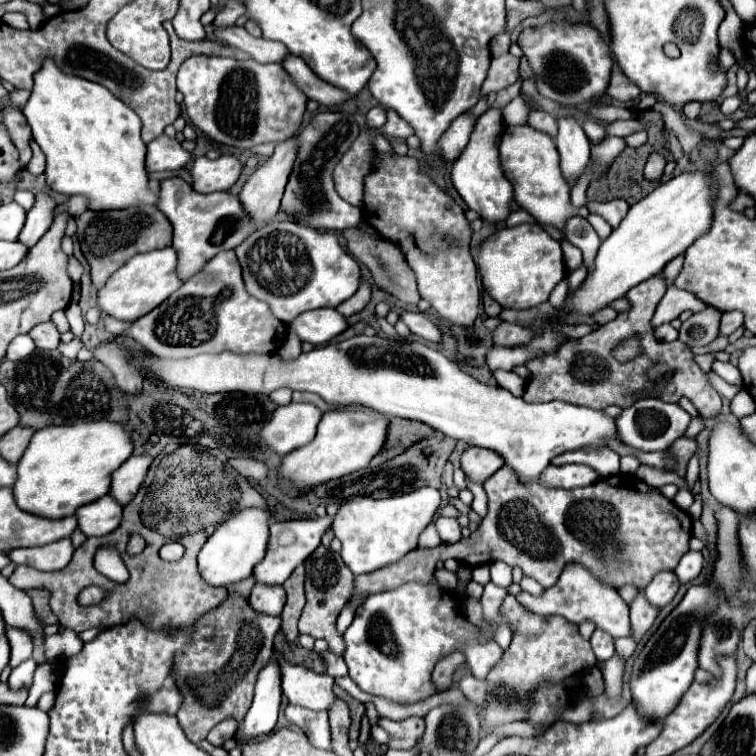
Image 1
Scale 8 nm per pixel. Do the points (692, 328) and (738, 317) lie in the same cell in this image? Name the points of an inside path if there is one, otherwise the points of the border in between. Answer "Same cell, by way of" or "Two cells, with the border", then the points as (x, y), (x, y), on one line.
Two cells, with the border (721, 337), (720, 323), (723, 312)

